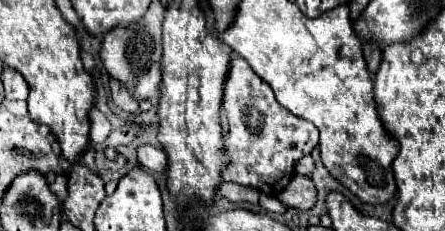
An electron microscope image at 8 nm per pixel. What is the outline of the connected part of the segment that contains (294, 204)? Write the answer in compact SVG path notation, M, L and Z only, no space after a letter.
M295 174L289 186L277 196L285 206L297 210L311 210L317 202L317 188L309 176Z

